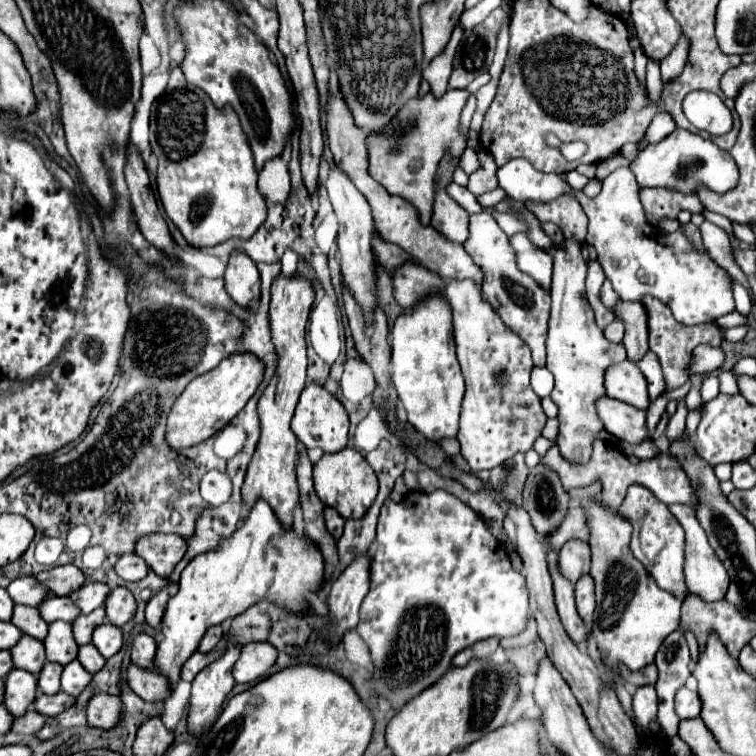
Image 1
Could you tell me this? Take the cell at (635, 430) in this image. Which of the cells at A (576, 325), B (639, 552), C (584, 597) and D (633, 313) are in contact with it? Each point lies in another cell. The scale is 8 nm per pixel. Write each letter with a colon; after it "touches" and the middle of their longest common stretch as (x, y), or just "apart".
A: touches (597, 413)
B: apart
C: apart
D: apart

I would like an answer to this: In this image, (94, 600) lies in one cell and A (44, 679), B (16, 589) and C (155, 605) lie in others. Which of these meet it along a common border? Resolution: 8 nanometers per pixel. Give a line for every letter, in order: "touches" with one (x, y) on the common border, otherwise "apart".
A: apart
B: apart
C: apart

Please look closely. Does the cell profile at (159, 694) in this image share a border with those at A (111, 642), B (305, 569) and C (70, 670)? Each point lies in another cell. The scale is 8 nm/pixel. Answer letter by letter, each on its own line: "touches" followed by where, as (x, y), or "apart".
A: apart
B: touches (164, 678)
C: apart

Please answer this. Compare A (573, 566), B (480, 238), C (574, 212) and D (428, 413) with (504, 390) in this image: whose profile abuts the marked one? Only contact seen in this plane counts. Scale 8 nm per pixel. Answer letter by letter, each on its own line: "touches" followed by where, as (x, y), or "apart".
A: apart
B: touches (508, 326)
C: apart
D: touches (459, 364)

